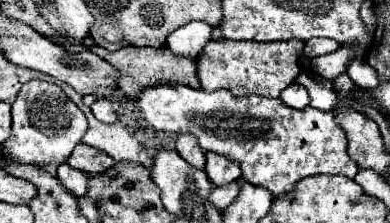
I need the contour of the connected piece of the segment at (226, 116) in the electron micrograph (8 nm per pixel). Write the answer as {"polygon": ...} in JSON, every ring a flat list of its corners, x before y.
{"polygon":[[159,85,153,89,145,89,137,99,127,99,117,93,117,99,125,103,135,113,143,115,149,127,157,131,169,133,193,133,199,139,203,151,221,153,241,165,243,179,251,185,259,185,271,191,273,197,283,197,293,191,297,181,309,175,357,175,357,163,347,155,345,133,333,123,333,111,319,111,315,107,305,107,303,111,291,109,281,99,267,99,261,95,245,95,235,97,233,93,221,89,213,93,205,93,203,89,191,89,187,85]]}

